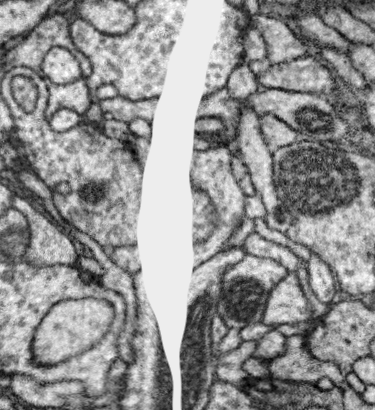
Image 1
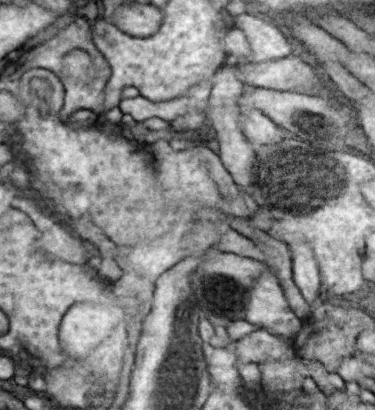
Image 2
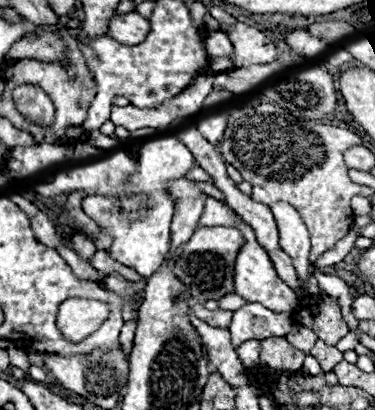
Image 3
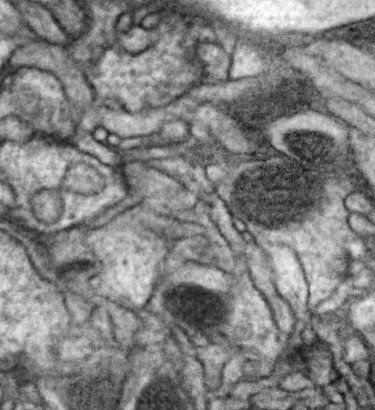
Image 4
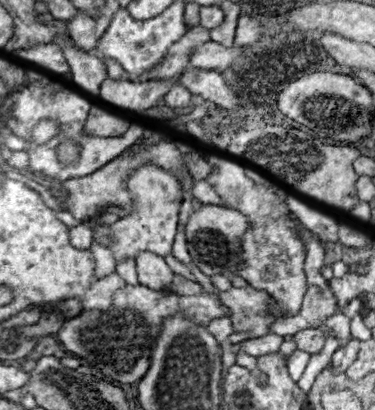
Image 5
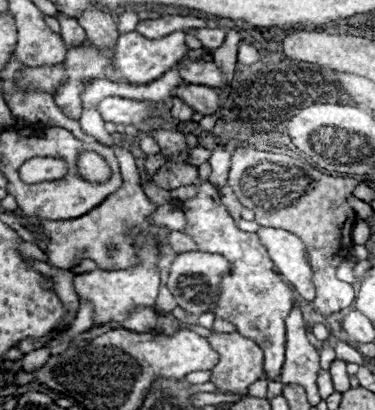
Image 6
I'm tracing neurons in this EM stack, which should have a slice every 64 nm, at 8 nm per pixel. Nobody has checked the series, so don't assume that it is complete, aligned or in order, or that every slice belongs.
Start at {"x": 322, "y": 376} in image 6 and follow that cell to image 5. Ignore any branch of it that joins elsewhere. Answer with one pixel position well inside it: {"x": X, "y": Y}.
{"x": 340, "y": 324}

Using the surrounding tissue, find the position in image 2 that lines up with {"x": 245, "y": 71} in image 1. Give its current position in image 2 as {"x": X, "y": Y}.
{"x": 231, "y": 70}

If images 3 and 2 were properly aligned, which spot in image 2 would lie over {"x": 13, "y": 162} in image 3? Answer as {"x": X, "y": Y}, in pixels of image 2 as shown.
{"x": 16, "y": 135}

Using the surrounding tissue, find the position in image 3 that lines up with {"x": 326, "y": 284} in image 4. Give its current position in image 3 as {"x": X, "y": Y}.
{"x": 328, "y": 237}

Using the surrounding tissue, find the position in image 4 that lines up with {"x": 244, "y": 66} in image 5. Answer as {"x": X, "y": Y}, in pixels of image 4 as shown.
{"x": 238, "y": 100}

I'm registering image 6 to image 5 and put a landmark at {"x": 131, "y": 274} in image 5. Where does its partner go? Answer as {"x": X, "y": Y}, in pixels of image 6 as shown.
{"x": 114, "y": 320}

